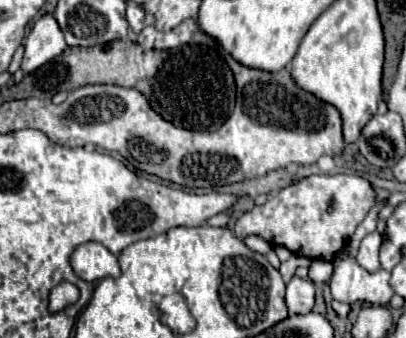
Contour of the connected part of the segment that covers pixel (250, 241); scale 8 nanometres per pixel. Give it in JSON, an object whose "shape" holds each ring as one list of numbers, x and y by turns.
{"shape":[[248,236,244,242,246,242,246,246,248,246,250,250,260,252,260,254,264,254,264,256,272,250,272,244,270,244,270,242,266,242,266,240,264,240,264,238,260,238,260,236]]}

